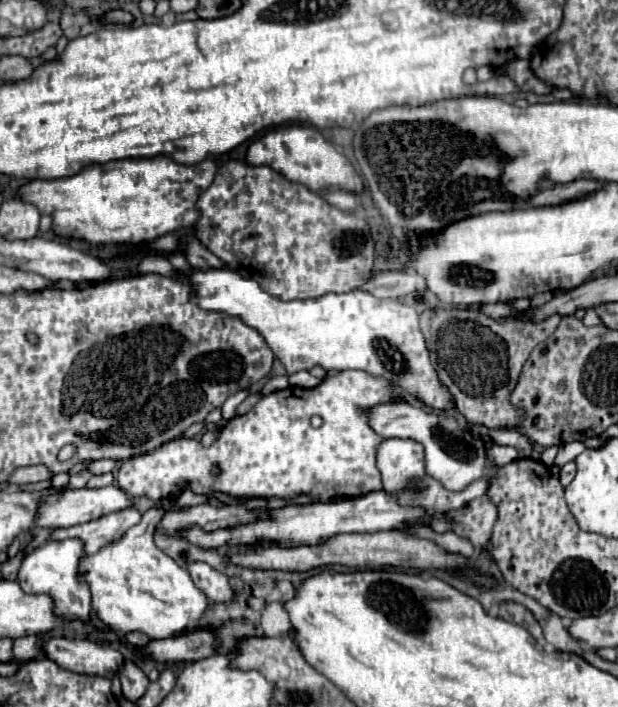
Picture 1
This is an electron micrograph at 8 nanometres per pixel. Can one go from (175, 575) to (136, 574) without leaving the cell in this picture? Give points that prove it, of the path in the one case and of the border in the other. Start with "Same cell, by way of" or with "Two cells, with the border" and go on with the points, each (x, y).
Same cell, by way of (155, 572)

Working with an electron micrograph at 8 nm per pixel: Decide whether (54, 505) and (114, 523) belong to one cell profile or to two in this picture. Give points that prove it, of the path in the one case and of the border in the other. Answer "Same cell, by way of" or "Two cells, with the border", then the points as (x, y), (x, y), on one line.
Two cells, with the border (52, 529), (70, 528), (71, 526), (98, 520), (121, 510), (134, 508)

